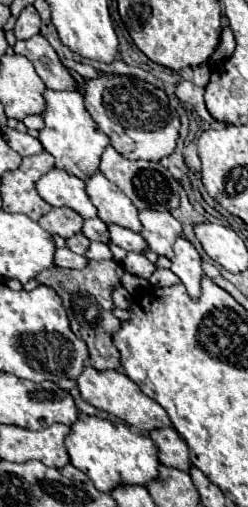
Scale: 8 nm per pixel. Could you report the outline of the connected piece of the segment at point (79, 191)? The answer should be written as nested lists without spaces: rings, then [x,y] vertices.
[[[59,168],[49,170],[35,182],[35,188],[39,196],[51,206],[67,206],[83,218],[97,216],[97,208],[91,204],[89,196],[85,194],[83,180],[79,180],[73,174],[67,174],[65,170]]]

